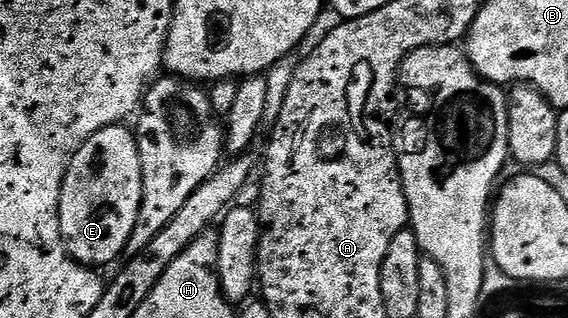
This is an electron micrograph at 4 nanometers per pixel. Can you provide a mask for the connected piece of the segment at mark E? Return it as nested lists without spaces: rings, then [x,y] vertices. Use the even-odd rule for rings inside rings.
[[[117,126],[98,130],[98,134],[94,134],[94,138],[90,138],[86,146],[74,154],[74,162],[70,162],[66,170],[60,195],[60,233],[64,236],[69,254],[81,264],[100,266],[96,264],[112,264],[120,255],[123,257],[130,242],[130,234],[140,217],[142,162],[135,135],[126,129]]]

